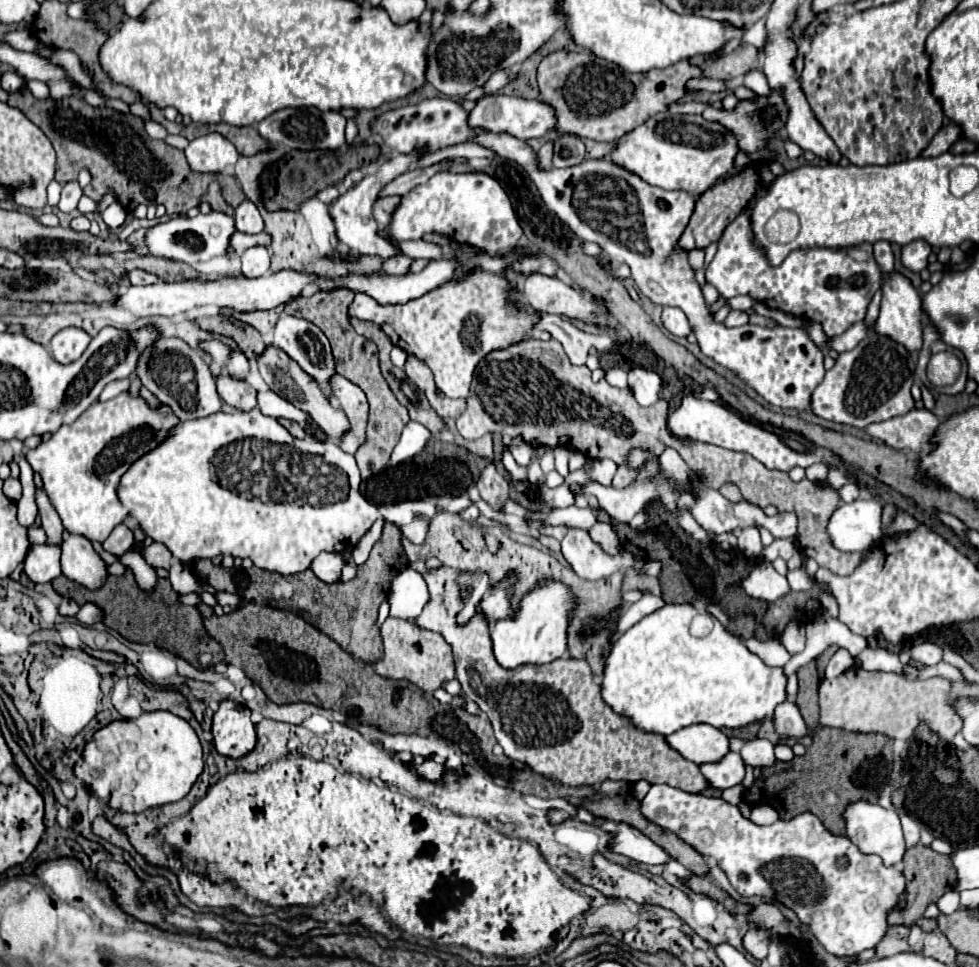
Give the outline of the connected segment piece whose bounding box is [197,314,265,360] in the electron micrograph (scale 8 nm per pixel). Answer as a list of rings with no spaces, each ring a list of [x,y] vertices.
[[[207,316],[207,318],[197,318],[199,326],[203,330],[209,330],[209,332],[219,332],[219,334],[225,334],[225,336],[231,336],[237,346],[245,352],[245,356],[249,360],[253,360],[257,354],[263,352],[265,348],[265,342],[261,338],[261,334],[251,326],[251,324],[243,324],[239,320],[233,320],[229,316]]]

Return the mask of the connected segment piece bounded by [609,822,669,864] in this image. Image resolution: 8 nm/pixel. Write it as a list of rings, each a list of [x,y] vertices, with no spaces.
[[[625,822],[615,824],[615,832],[609,840],[609,848],[617,854],[623,854],[643,864],[663,864],[669,860],[669,854],[661,846],[657,846],[653,840],[649,840],[645,834],[641,834],[637,828]]]

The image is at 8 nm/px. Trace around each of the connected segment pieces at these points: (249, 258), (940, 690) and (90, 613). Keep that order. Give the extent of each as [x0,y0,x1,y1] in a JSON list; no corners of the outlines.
[[241,246,269,278],[821,666,961,740],[76,604,103,626]]

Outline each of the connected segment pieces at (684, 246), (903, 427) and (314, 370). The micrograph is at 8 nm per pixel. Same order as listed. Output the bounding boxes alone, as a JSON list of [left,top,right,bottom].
[[677,168,759,252],[863,408,939,454],[273,316,335,400]]

